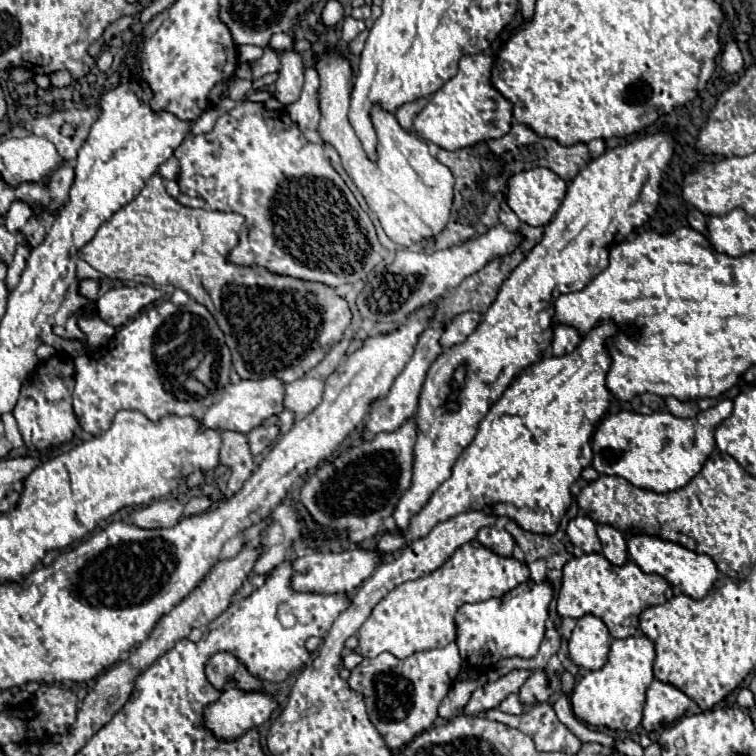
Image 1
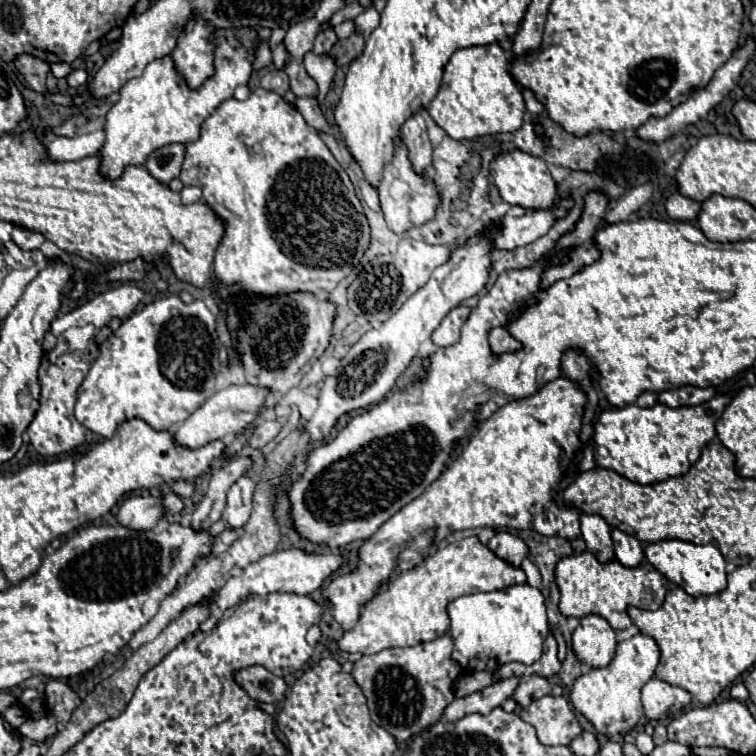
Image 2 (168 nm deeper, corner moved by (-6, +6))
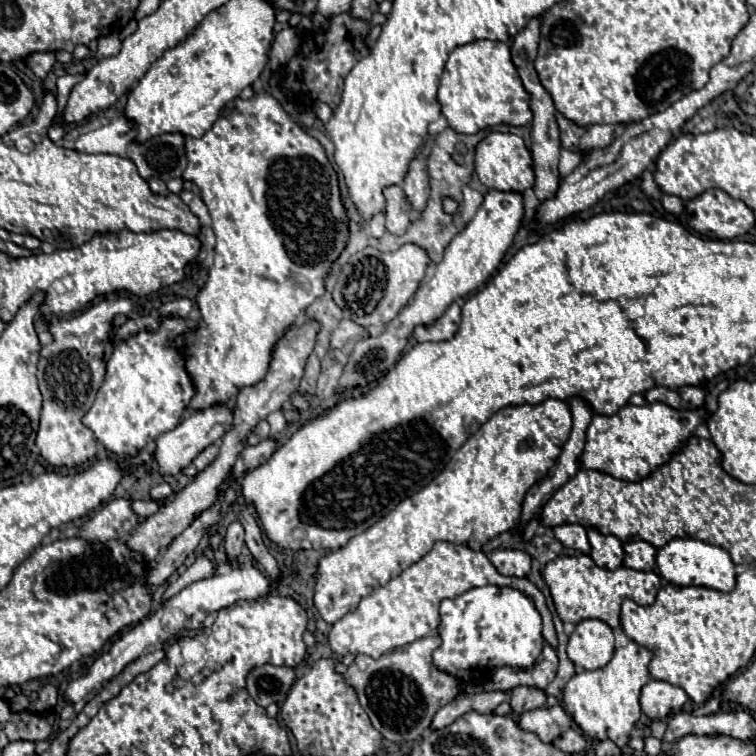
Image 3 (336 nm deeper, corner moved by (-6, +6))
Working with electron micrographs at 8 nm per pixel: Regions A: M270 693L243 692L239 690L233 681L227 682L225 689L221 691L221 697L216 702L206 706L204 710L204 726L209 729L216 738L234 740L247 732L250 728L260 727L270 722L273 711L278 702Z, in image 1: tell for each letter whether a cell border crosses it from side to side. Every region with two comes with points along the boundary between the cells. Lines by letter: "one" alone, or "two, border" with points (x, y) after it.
A: one

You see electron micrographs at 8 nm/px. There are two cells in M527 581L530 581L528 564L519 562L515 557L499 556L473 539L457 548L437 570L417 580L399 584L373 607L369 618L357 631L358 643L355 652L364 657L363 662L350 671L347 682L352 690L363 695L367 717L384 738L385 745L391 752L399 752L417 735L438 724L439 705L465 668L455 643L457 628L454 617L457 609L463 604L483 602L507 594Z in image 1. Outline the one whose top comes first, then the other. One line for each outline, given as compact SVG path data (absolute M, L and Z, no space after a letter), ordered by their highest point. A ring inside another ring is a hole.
M472 540L457 548L437 570L396 586L373 607L369 618L357 631L355 652L375 658L384 652L404 659L417 652L442 648L455 642L455 612L463 604L483 602L507 594L523 582L530 581L528 564L515 557L505 558Z
M451 642L442 648L417 652L404 659L396 658L390 652L375 658L364 657L363 662L350 671L347 682L352 690L363 695L371 724L384 738L387 748L397 753L417 735L438 724L439 705L464 668L457 643Z

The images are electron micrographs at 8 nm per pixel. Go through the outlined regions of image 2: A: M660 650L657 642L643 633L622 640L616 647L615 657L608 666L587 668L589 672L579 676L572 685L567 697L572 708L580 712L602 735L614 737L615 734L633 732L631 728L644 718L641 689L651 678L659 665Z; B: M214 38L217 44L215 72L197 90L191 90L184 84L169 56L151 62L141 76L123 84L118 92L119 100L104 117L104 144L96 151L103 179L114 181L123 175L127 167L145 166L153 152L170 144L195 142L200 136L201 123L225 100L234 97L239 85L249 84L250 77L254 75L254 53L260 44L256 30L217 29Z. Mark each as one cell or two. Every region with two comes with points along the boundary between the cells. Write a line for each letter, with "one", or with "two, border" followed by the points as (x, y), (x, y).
A: one
B: one

